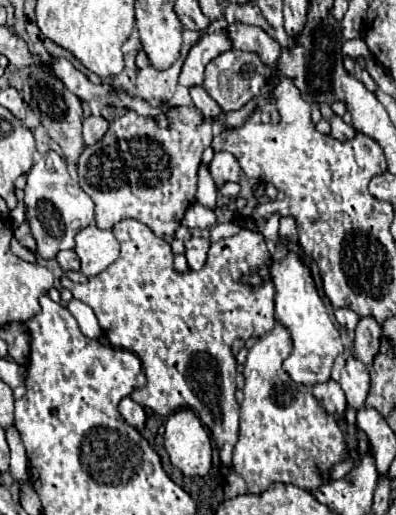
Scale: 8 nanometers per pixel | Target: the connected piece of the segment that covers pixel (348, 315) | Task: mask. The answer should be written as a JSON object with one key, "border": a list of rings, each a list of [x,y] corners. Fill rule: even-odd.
{"border":[[[339,308],[339,310],[335,310],[335,318],[337,318],[337,322],[339,322],[343,328],[347,328],[349,332],[353,332],[355,326],[357,326],[357,322],[359,322],[359,316],[357,316],[353,310],[349,310],[349,308]]]}

